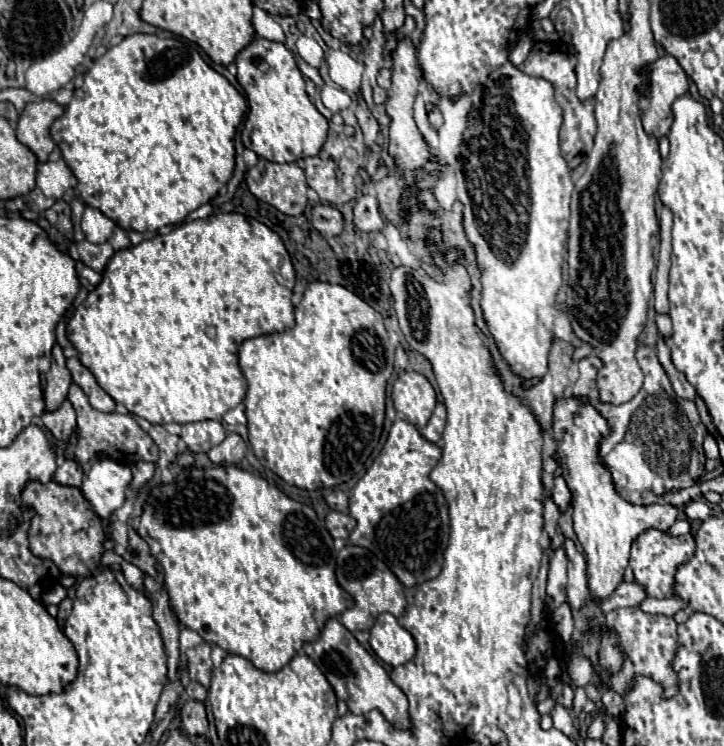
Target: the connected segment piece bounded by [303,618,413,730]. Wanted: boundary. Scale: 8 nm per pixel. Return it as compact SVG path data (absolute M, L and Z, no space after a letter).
M339 618L327 620L319 640L307 642L303 646L303 650L319 666L319 670L325 674L325 678L333 686L337 698L345 700L347 708L353 714L367 714L367 712L371 712L375 708L397 730L413 730L413 724L409 720L407 696L401 692L401 688L397 684L393 684L389 672L385 672L385 668L377 662L377 658L371 656L357 642L357 638L339 622Z

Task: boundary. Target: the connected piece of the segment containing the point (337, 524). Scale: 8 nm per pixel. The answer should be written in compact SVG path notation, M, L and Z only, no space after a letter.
M329 512L325 518L325 526L331 532L331 536L343 538L345 542L349 538L349 532L355 528L355 524L357 522L349 514L343 514L343 512Z

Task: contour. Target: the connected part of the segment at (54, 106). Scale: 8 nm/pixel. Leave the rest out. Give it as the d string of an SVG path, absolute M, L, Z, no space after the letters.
M39 100L39 102L29 102L19 116L17 124L17 138L25 146L29 146L39 162L49 162L49 160L59 160L61 150L53 142L49 128L55 118L59 118L65 112L65 108L53 100Z

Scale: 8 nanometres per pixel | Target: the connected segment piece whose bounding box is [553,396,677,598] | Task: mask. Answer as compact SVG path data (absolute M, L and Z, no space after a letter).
M561 396L553 408L553 438L557 456L561 458L563 478L573 494L573 524L575 534L587 554L589 588L597 598L607 598L623 580L629 562L631 542L647 528L669 530L677 520L673 504L635 506L623 500L613 484L611 472L599 460L601 440L609 436L607 420L583 396Z

